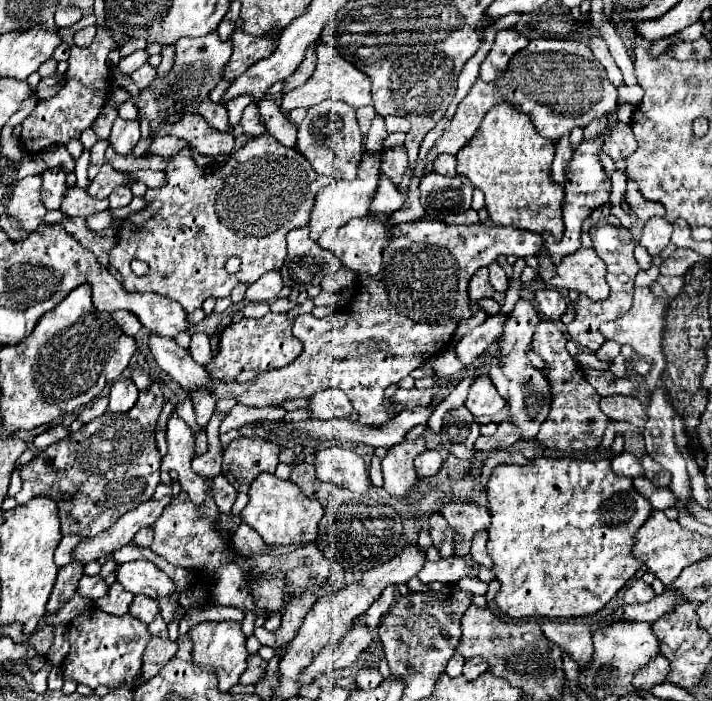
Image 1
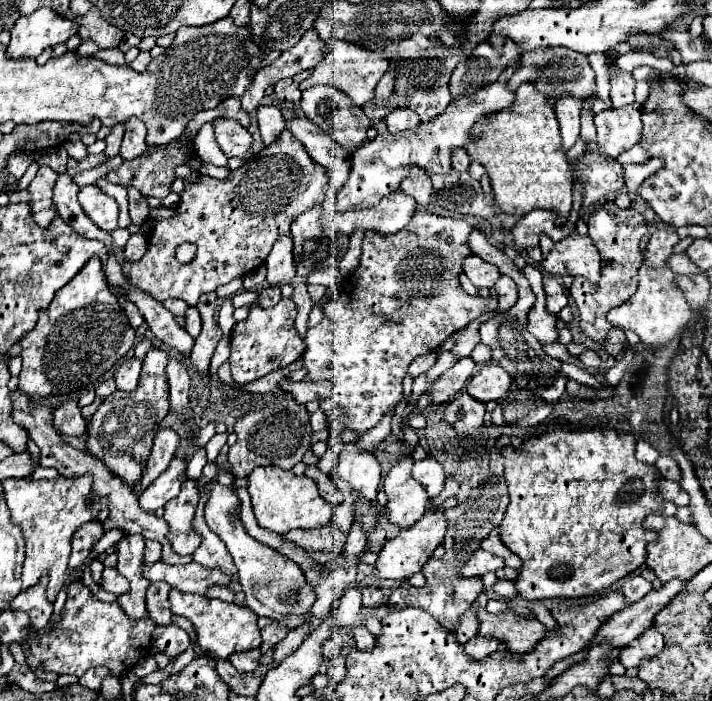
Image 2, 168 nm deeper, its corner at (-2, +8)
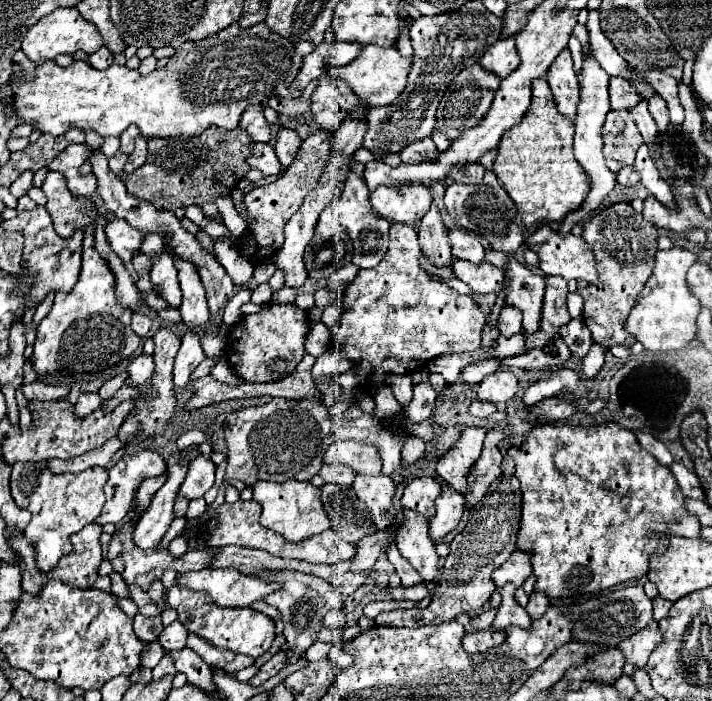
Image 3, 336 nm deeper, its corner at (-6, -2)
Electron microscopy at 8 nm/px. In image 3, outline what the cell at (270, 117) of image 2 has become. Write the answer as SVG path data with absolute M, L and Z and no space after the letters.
M281 126L281 128L277 130L277 136L275 136L275 154L277 154L277 160L279 160L285 168L293 162L295 152L297 152L297 148L299 148L299 142L301 142L301 138L297 136L295 130L285 128L285 126Z

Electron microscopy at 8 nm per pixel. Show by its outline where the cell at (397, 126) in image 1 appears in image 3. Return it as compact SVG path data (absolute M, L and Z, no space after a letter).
M423 138L423 140L415 140L415 142L407 144L401 150L401 158L403 158L403 162L417 164L417 162L435 158L435 152L437 152L437 146L433 144L433 140L431 138Z

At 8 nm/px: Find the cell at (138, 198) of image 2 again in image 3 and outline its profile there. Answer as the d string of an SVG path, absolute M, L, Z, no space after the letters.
M165 248L161 250L161 254L153 254L149 256L151 260L151 282L163 288L163 298L171 304L171 306L179 306L181 300L181 290L179 290L179 280L177 280L177 268L173 264L173 256L169 256L169 252L165 252Z

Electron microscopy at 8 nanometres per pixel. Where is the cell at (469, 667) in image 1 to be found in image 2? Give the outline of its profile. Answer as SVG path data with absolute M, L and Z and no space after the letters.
M475 636L465 644L465 652L475 658L475 660L483 660L485 656L493 654L499 646L497 638L483 638L483 636Z

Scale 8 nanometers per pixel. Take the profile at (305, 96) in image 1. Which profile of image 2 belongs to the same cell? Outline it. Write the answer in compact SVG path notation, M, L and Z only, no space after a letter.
M331 38L331 40L327 40L327 50L323 54L323 60L313 68L311 76L301 82L301 90L305 90L307 86L315 86L315 84L329 84L329 86L343 90L357 106L363 106L375 96L375 86L381 80L381 76L385 74L387 66L389 66L387 54L377 54L377 52L365 50L357 44Z

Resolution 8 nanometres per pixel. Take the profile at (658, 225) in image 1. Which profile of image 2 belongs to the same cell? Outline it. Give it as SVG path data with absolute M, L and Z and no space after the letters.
M671 230L653 232L653 236L647 244L647 250L645 250L645 262L643 262L645 270L639 270L637 292L625 304L613 308L607 314L607 320L611 324L615 324L623 330L633 330L641 338L641 342L647 346L659 346L659 344L671 342L693 320L693 312L691 312L683 292L675 284L675 274L671 270L667 270L667 260L671 258L673 246L677 242L679 242L679 236L675 230L673 232Z

